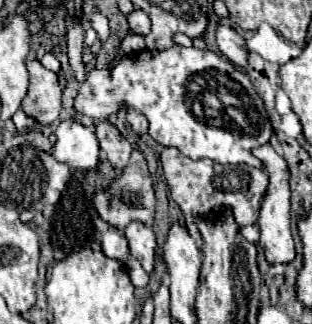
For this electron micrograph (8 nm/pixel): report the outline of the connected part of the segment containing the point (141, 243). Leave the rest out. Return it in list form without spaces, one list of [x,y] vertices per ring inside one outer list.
[[[131,221],[125,227],[125,237],[129,241],[129,251],[133,257],[137,257],[147,273],[153,271],[153,261],[155,261],[155,233],[151,227],[145,227],[139,221]]]

